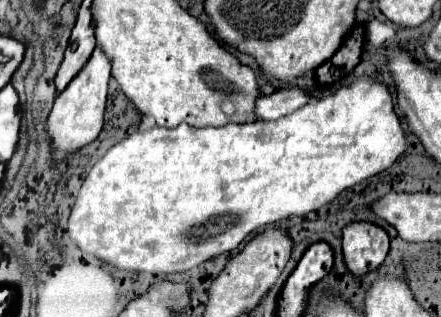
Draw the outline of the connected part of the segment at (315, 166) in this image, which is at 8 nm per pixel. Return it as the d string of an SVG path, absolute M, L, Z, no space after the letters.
M356 78L344 86L340 86L336 92L332 92L326 98L320 98L316 102L310 102L302 108L298 108L292 114L282 116L280 120L274 122L252 122L252 124L226 124L220 128L192 128L186 126L184 122L176 128L150 128L150 130L136 130L134 134L130 134L128 138L124 138L122 142L114 144L88 172L80 194L76 198L76 204L72 208L70 220L68 220L68 234L70 238L84 250L90 252L94 256L98 256L100 260L120 268L120 270L128 270L128 272L152 272L152 274L176 274L176 272L186 272L190 268L200 266L202 262L220 256L224 252L232 252L236 250L244 238L258 230L264 228L268 224L276 224L282 222L286 218L292 216L304 216L308 212L314 212L318 208L322 208L324 204L332 202L342 190L360 184L362 180L376 176L384 170L388 170L408 148L408 140L404 136L402 124L398 114L394 112L394 102L392 102L392 94L386 88L384 82L376 80L376 78Z

